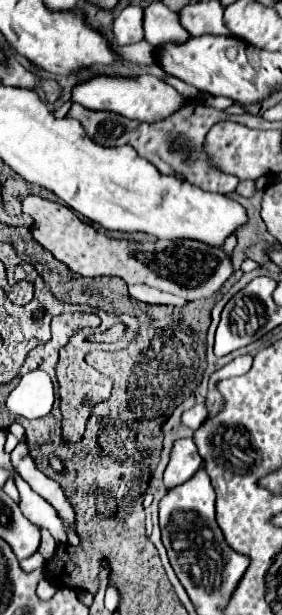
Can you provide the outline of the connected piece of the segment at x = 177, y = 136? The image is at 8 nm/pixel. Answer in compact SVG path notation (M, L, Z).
M190 100L188 106L184 106L184 110L178 110L176 114L172 114L172 118L166 118L164 122L156 122L152 126L142 122L132 122L128 118L124 120L120 114L114 114L114 112L94 112L80 104L72 104L68 118L78 120L84 126L86 134L100 146L124 146L124 144L132 146L138 152L138 156L152 162L162 174L186 178L190 184L196 184L208 192L230 194L236 190L238 180L222 172L212 172L208 164L204 162L204 156L200 154L204 136L214 126L214 122L236 120L236 116L228 116L214 108L204 108L198 100Z

